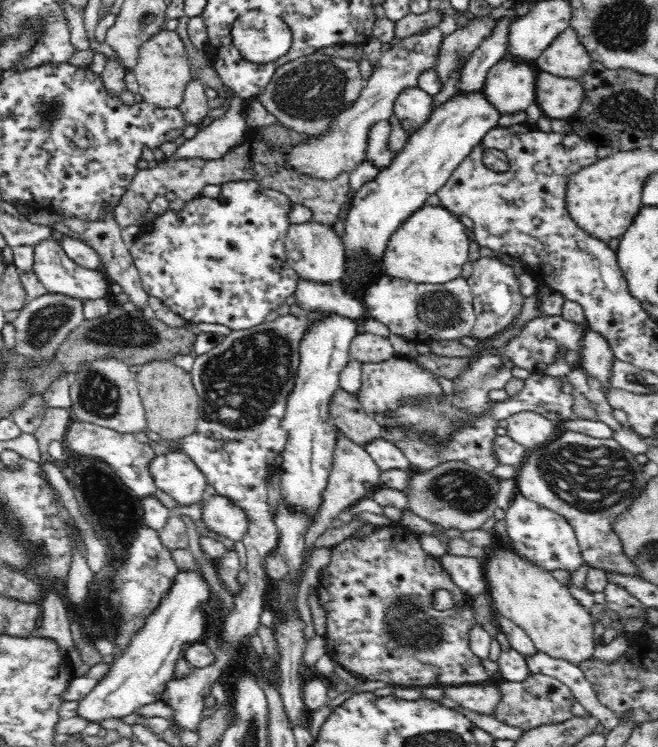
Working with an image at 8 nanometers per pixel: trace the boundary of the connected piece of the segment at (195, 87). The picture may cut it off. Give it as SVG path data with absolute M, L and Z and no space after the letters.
M190 80L184 87L184 96L178 109L184 113L184 119L188 125L202 124L206 122L208 112L208 96L206 96L207 86L198 81Z

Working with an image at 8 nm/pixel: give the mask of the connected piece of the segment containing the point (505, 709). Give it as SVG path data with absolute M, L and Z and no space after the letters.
M531 673L523 681L505 681L497 685L501 697L492 712L504 724L520 726L524 730L533 729L548 723L559 723L572 716L571 707L576 702L575 692L557 678L542 673Z

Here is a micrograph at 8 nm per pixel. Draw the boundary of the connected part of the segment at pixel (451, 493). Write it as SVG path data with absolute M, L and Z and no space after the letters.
M445 462L426 470L424 474L413 472L406 489L409 499L407 509L443 529L461 532L477 530L494 516L499 490L499 479L491 473L472 468L463 462Z

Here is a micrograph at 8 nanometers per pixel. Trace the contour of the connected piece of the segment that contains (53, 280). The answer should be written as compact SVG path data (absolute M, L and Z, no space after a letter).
M57 237L43 238L33 244L33 249L34 274L36 274L36 278L48 292L67 294L70 297L78 297L84 301L105 298L106 294L108 294L109 286L104 276L98 270L90 270L76 264L60 246Z

